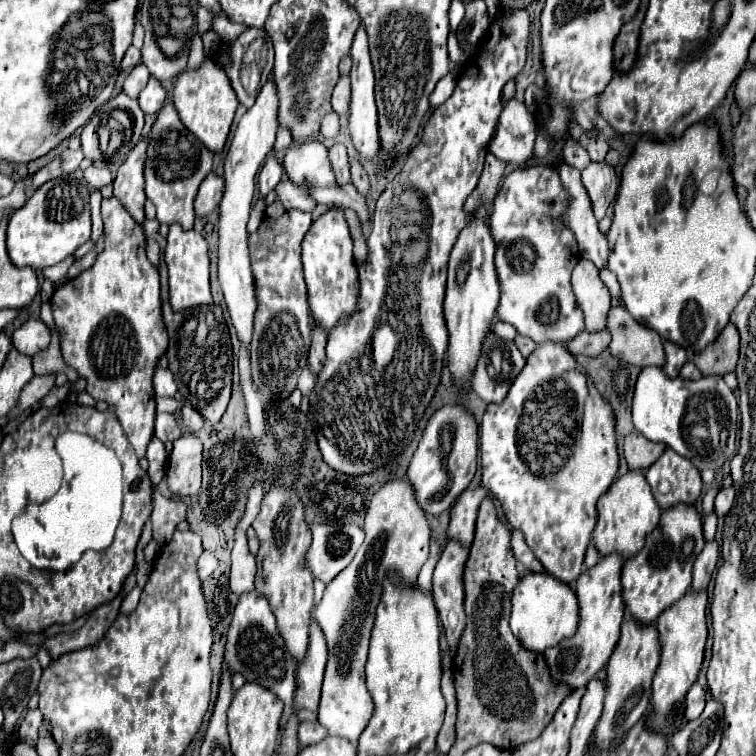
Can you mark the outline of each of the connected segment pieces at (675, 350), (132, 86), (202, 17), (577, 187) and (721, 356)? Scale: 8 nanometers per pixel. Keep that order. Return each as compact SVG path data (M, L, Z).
M665 342L665 354L667 354L667 362L663 366L663 370L667 372L669 378L677 378L681 366L687 362L687 352L681 346L675 346L673 342Z
M141 62L141 64L137 64L137 66L129 72L129 76L127 76L125 84L123 84L123 92L125 92L129 98L137 98L137 96L141 94L143 86L147 84L147 80L149 80L149 70L147 70L147 66L143 66L143 62Z
M198 8L196 20L199 22L198 35L202 37L207 30L211 29L211 14L205 8Z
M561 164L557 172L559 172L563 188L569 192L569 202L563 214L563 224L575 234L581 254L589 258L597 268L605 268L609 244L607 244L607 238L599 232L587 190L581 184L581 174L579 170L567 164Z
M729 322L729 326L723 328L723 332L717 336L715 342L711 342L707 348L703 348L693 356L693 362L703 376L711 374L723 376L735 370L737 358L739 358L739 332L735 324Z

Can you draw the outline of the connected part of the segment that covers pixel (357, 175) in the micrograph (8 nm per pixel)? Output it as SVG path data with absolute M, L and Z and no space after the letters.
M359 160L351 162L351 184L357 188L357 192L361 196L367 196L367 192L369 192L369 178L367 178L367 172L363 170Z

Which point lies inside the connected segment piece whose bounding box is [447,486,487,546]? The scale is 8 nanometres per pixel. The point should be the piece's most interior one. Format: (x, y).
(464, 511)

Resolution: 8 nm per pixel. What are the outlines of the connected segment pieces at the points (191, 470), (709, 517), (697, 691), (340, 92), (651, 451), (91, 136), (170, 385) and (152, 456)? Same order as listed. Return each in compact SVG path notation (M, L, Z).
M183 434L173 442L169 456L167 482L173 496L193 498L201 488L201 440L195 434Z
M711 512L711 514L705 514L703 516L703 532L705 532L705 538L711 540L715 538L715 530L717 530L717 516Z
M693 684L685 698L685 720L697 720L705 708L705 690L699 684Z
M339 76L337 86L333 90L333 110L337 114L347 112L347 100L349 100L349 76Z
M631 432L629 436L625 436L625 458L629 464L629 470L639 468L639 470L647 470L665 450L667 446L661 442L651 442L645 440L639 432Z
M97 116L91 118L81 132L81 146L83 146L83 154L87 160L95 162L101 160L101 150L99 150L99 138L97 138Z
M157 368L157 370L155 370L153 390L155 390L155 396L157 396L157 398L161 398L161 396L171 398L171 396L177 394L177 386L175 386L173 374L171 374L167 368Z
M153 438L147 446L147 460L149 460L149 478L153 482L153 486L157 486L165 474L165 466L167 466L167 452L165 446L159 438Z

